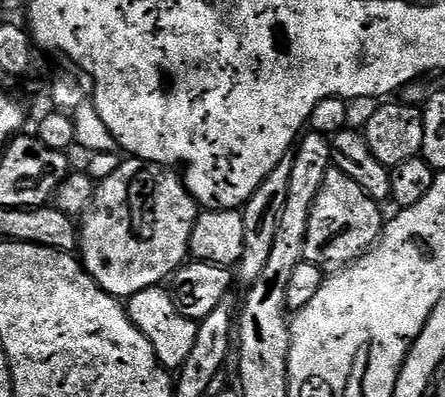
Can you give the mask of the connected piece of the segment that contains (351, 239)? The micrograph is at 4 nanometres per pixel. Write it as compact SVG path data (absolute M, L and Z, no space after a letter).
M332 168L324 176L324 184L320 184L320 192L316 192L316 200L312 204L312 212L308 216L308 232L304 240L303 259L317 266L329 268L337 272L365 254L382 234L384 217L375 199L369 198L342 170Z

